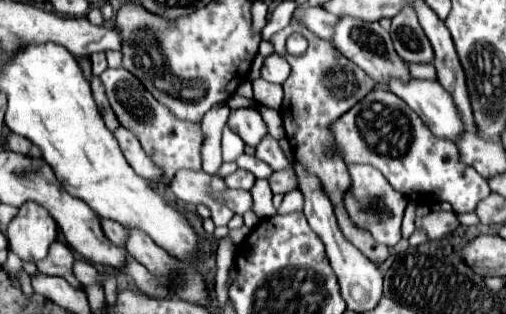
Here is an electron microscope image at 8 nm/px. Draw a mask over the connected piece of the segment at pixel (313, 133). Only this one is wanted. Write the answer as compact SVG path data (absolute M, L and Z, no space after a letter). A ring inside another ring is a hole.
M291 20L291 24L283 28L281 32L277 32L271 38L271 42L275 46L275 52L285 56L287 62L291 64L291 76L283 84L285 96L283 96L279 114L283 118L287 140L293 148L293 156L297 156L297 160L301 160L301 164L305 164L305 168L309 168L309 172L313 172L319 178L323 192L329 196L333 204L333 212L335 212L335 218L343 236L355 248L359 248L369 260L377 260L377 262L387 260L389 248L385 244L377 244L373 236L369 236L369 232L361 232L361 228L353 228L353 222L349 220L349 214L345 212L345 206L341 204L341 200L345 198L345 192L349 192L349 172L341 158L329 154L329 146L333 146L329 124L335 122L339 116L343 116L349 108L353 108L361 98L365 98L375 88L375 82L369 76L365 78L365 72L361 72L357 64L341 56L337 48L333 48L331 42L313 36L307 28L301 28L297 20ZM293 32L303 34L309 42L307 50L301 56L291 56L285 50L285 38L289 38L289 34Z

